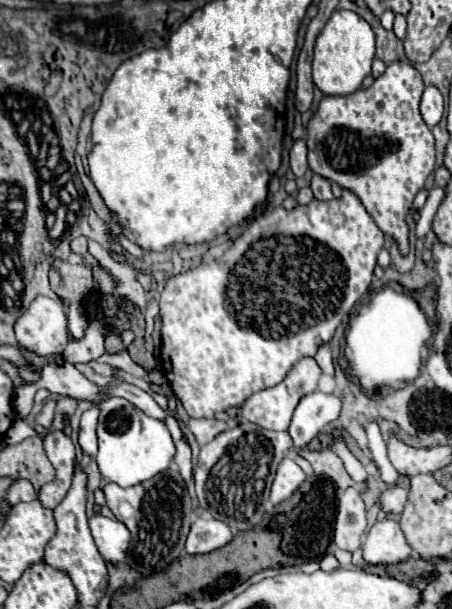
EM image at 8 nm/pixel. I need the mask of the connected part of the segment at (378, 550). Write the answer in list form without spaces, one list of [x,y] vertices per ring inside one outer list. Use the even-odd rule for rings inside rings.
[[[393,517],[377,521],[369,529],[367,541],[363,545],[363,557],[369,565],[401,563],[407,557],[411,557],[411,553],[413,549],[405,539],[399,521]]]

